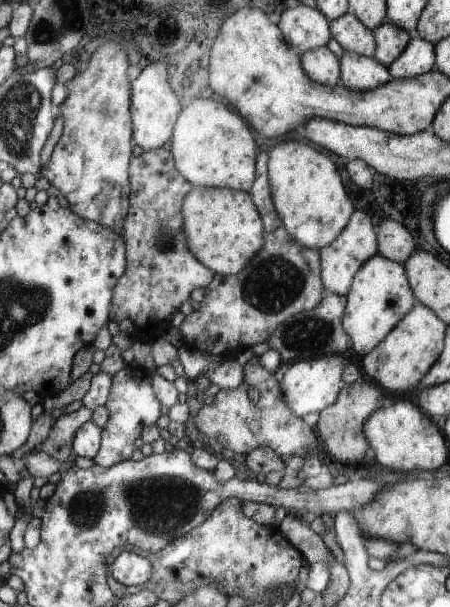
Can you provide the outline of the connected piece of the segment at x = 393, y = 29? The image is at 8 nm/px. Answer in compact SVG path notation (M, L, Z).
M390 22L377 26L373 32L377 38L377 52L374 57L386 67L396 61L413 40L410 33Z

